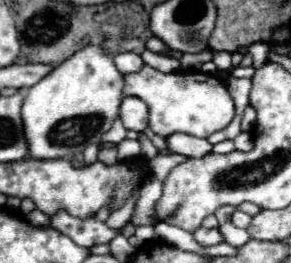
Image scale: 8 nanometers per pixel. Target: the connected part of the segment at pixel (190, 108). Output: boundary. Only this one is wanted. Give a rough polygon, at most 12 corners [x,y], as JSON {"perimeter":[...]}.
{"perimeter":[[201,71],[123,75],[155,135],[209,137],[235,103]]}

